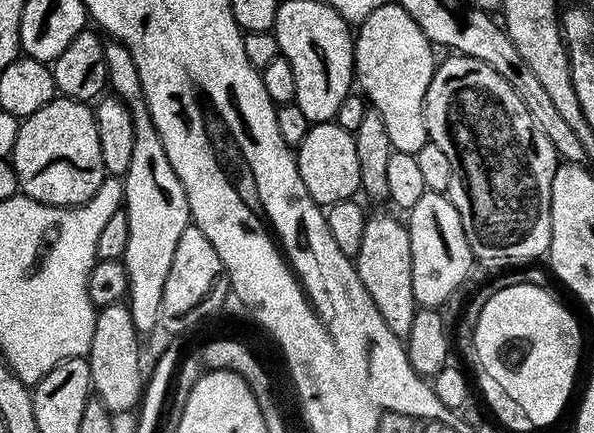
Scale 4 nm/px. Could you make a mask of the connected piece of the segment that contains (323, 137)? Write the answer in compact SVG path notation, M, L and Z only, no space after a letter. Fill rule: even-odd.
M334 122L311 124L308 129L299 148L297 144L295 157L301 182L305 182L305 190L309 190L311 197L320 206L352 199L360 191L361 178L354 135Z

